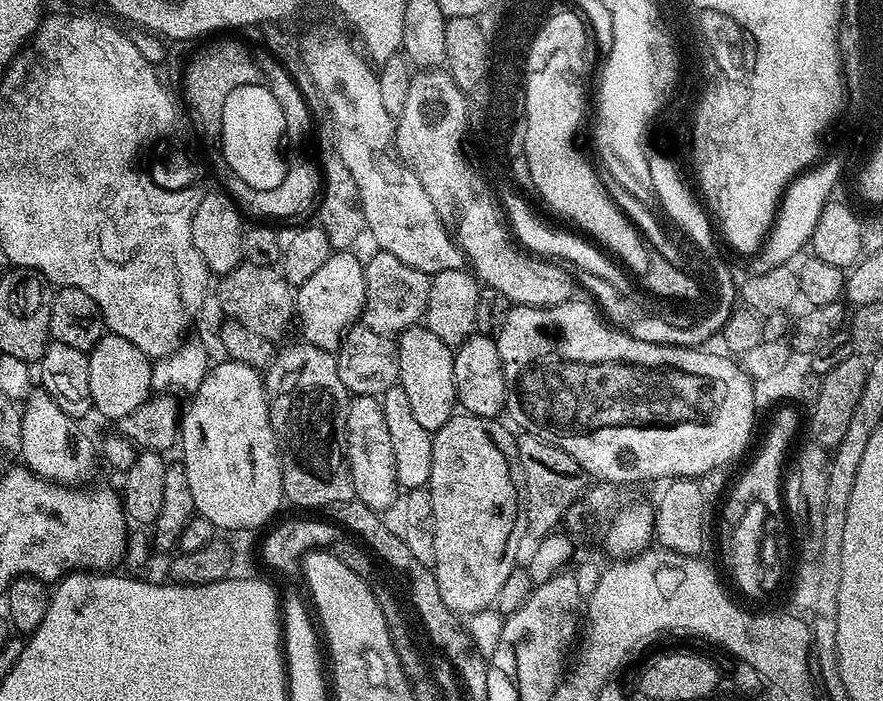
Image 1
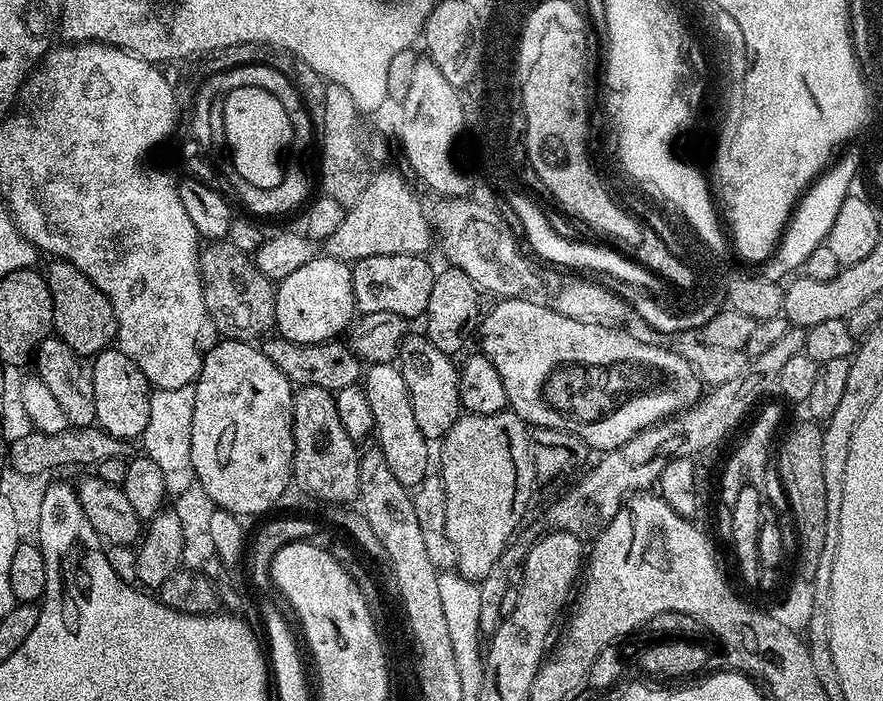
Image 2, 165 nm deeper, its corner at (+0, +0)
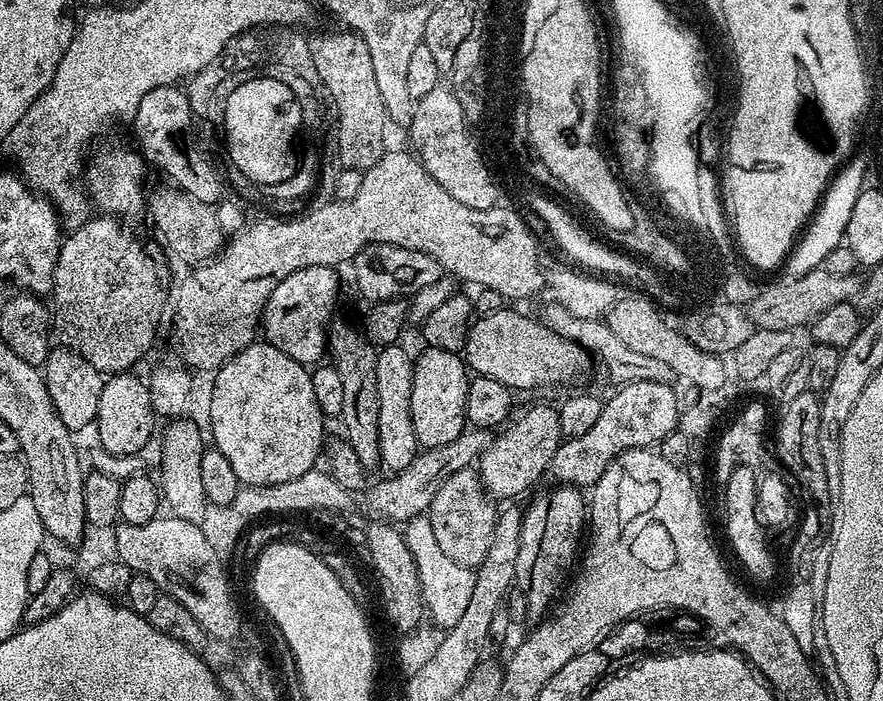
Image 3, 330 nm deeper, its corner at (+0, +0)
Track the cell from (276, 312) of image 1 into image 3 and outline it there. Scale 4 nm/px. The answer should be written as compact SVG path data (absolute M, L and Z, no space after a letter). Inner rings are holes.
M167 186L147 193L146 212L152 215L152 224L160 240L187 266L207 262L219 255L226 243L226 234L218 226L216 209L213 205L190 198L183 188Z

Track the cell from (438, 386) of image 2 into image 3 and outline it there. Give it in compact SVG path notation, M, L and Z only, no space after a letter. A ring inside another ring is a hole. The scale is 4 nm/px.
M425 347L412 365L410 414L414 422L416 443L421 449L446 446L466 431L466 394L470 379L465 361L450 350Z

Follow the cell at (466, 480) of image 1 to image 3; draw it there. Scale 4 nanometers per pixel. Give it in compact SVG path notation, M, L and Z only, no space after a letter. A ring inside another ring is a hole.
M536 404L529 412L518 416L499 433L501 436L493 444L491 441L485 447L478 459L480 481L489 496L500 502L507 496L522 495L540 475L543 477L547 473L550 458L554 458L554 450L558 450L562 439L553 405Z

